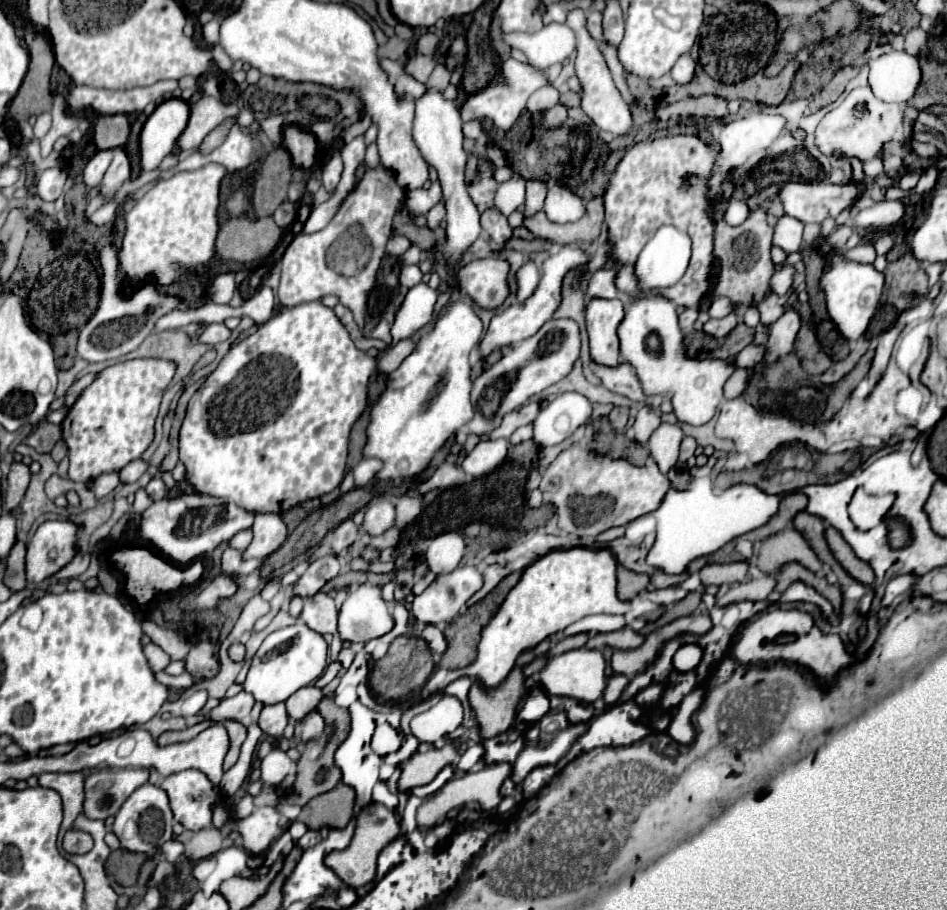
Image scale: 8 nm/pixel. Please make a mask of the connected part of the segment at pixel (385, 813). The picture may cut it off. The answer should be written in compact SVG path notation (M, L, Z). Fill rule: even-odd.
M374 803L372 805L372 813L366 809L358 815L358 825L356 825L356 833L354 833L354 839L352 843L344 849L344 851L332 851L326 855L324 863L326 867L330 867L346 885L350 887L362 887L362 885L368 885L370 881L374 881L376 877L376 861L378 861L378 855L380 851L390 845L396 837L400 835L400 823L396 821L394 813L384 807L384 805L378 805Z

